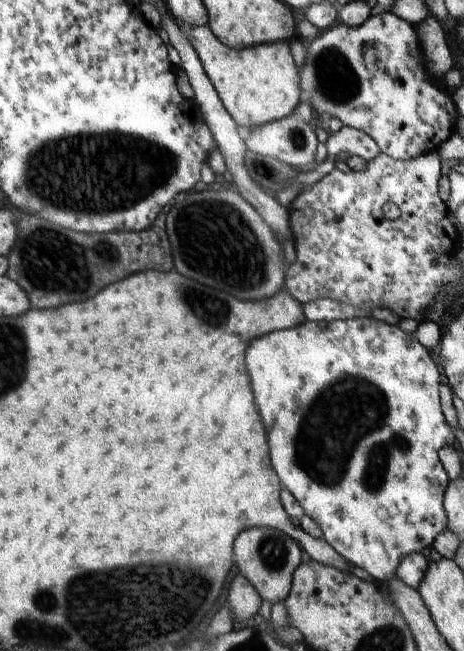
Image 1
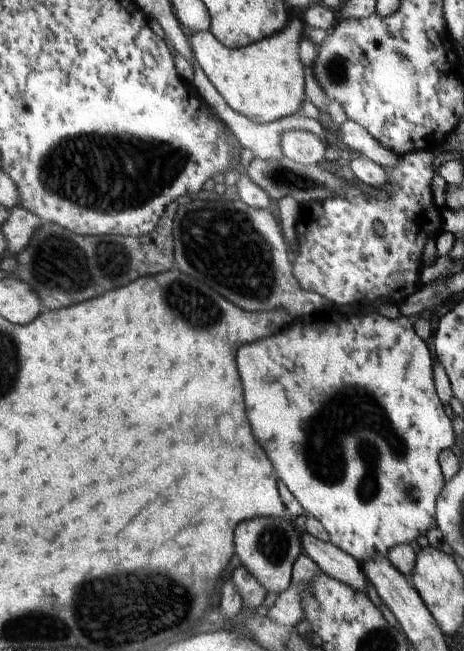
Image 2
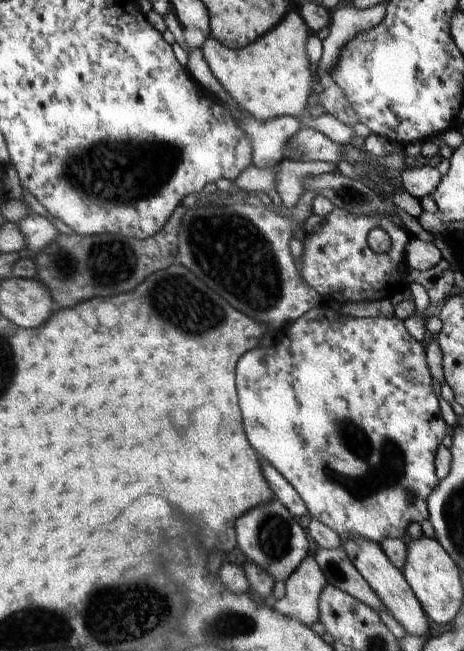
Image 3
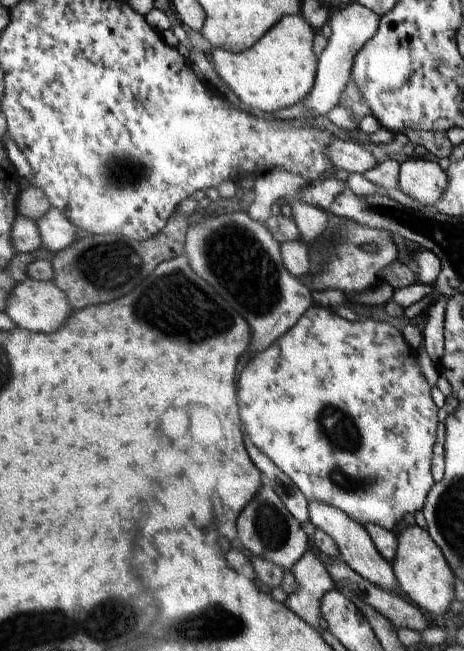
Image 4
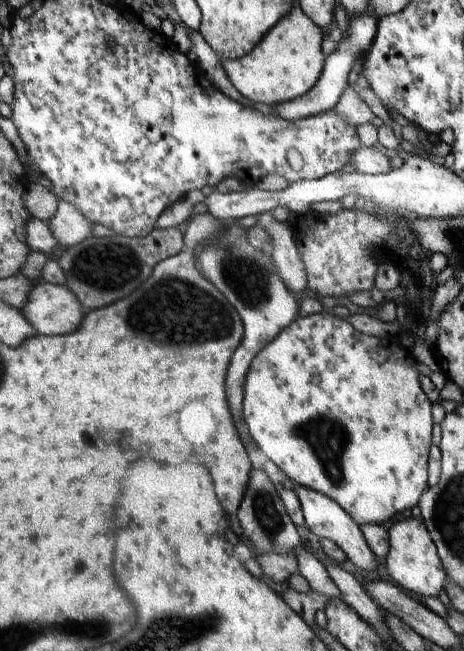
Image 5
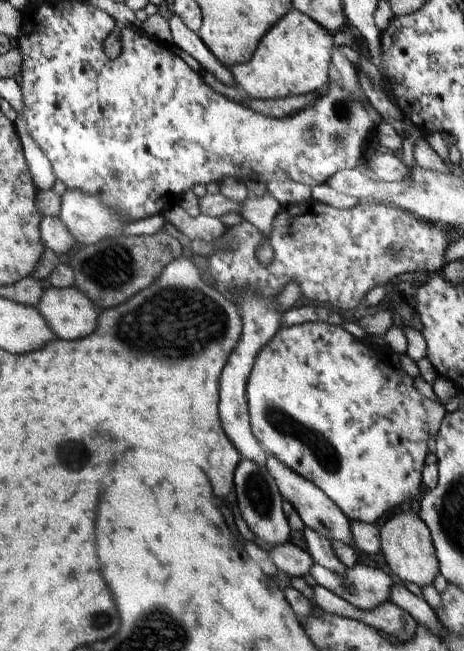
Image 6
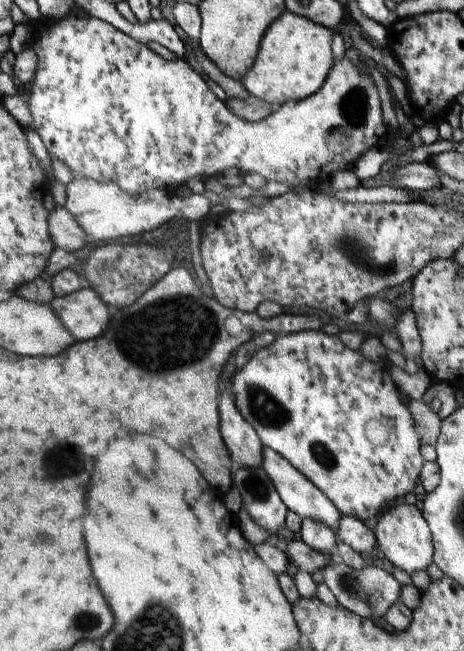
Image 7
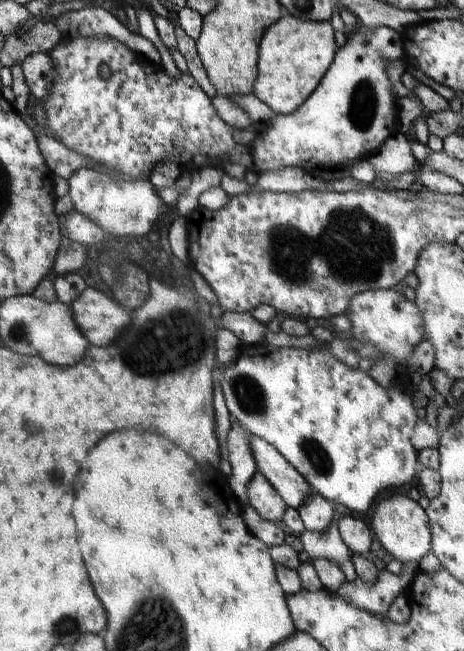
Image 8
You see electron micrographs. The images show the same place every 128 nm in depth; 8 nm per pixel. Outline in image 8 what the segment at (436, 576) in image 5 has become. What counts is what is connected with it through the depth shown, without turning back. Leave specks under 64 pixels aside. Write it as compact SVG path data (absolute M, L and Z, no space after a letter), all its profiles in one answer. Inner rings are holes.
M394 494L379 502L370 522L371 529L380 544L403 564L418 563L428 552L431 552L431 528L428 516L420 504L409 495Z

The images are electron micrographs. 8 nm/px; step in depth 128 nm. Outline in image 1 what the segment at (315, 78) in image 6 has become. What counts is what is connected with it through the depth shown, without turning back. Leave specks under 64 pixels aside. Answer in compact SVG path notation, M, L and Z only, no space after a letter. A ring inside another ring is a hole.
M208 25L185 27L185 35L194 47L220 102L239 127L252 129L293 114L299 104L301 88L300 68L290 54L291 41L232 50L214 36Z

